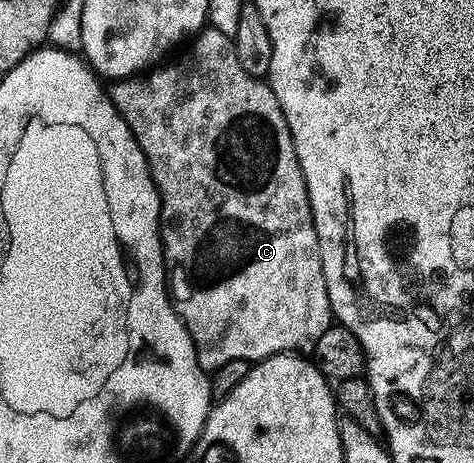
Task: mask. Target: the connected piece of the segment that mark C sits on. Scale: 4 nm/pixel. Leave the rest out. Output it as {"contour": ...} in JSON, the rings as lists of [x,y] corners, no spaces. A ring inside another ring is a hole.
{"contour":[[[206,26],[192,37],[191,44],[193,49],[174,64],[165,62],[144,74],[116,81],[112,85],[111,95],[113,105],[129,124],[131,134],[135,134],[149,163],[149,173],[152,174],[155,186],[161,194],[161,249],[165,255],[165,283],[169,289],[169,299],[173,302],[173,309],[177,311],[177,317],[185,323],[187,334],[191,334],[199,366],[209,374],[214,368],[223,366],[223,362],[256,362],[269,356],[278,356],[280,352],[308,353],[315,346],[315,342],[319,342],[323,330],[327,330],[330,324],[334,323],[335,317],[323,278],[323,262],[319,254],[317,231],[313,225],[313,211],[309,205],[303,170],[299,166],[293,135],[289,133],[287,118],[279,106],[279,98],[275,98],[272,88],[264,79],[247,74],[247,70],[243,70],[243,65],[235,54],[232,35],[228,31],[221,31],[216,26]],[[221,162],[229,164],[227,180],[225,174],[219,174],[219,170],[215,170],[215,166],[219,168]]]}

